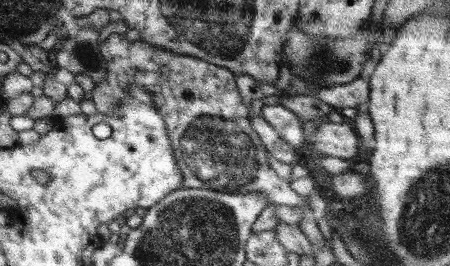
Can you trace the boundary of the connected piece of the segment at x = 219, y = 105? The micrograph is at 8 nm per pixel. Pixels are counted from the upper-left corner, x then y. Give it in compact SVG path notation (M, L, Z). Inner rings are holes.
M111 34L106 40L99 42L100 52L106 61L107 75L90 91L96 110L107 115L118 114L118 105L130 85L145 88L154 97L154 106L163 115L169 131L175 159L178 161L179 171L182 171L181 189L207 189L243 195L261 193L267 203L275 206L299 208L303 204L304 197L297 195L291 189L290 182L278 177L271 169L266 147L251 125L251 109L243 104L241 94L237 90L236 74L215 63L189 55L179 55L178 52L143 40L132 42L122 34Z

